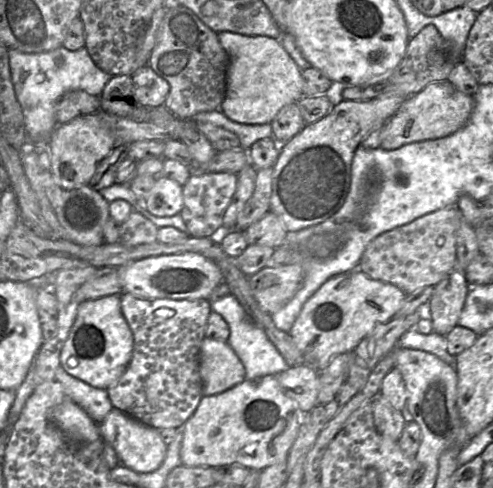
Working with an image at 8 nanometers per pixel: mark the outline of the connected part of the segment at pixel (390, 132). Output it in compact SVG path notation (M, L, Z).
M449 81L430 83L407 98L398 111L383 125L380 148L391 151L407 144L451 135L465 126L473 107L473 96L458 91Z

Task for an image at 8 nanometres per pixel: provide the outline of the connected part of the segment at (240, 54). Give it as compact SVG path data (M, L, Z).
M230 32L218 33L218 40L229 56L226 93L220 111L230 120L240 124L269 124L284 106L304 97L302 70L279 40Z

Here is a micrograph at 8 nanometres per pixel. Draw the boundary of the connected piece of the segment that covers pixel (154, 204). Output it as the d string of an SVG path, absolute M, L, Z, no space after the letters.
M164 176L156 177L155 184L142 200L144 208L157 217L180 214L183 208L183 186Z

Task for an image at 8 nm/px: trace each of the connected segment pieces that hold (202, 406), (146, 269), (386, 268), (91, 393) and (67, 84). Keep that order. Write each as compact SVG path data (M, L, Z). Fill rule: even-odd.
M267 375L255 380L245 379L225 392L202 397L194 414L182 427L182 465L241 465L261 471L287 462L298 435L300 420L301 412L296 402L285 394L277 375Z
M194 252L150 256L116 268L119 268L123 292L145 299L210 300L212 291L223 282L223 274L218 266Z
M449 207L383 233L368 245L361 258L359 269L374 280L397 286L407 295L424 287L434 287L457 268L456 233L462 218L457 207Z
M61 366L55 372L55 380L63 385L69 397L80 405L98 424L101 424L114 408L107 389L93 387L73 377Z
M62 45L62 46L54 49L54 50L51 50L48 52L41 52L41 53L23 53L23 52L20 52L18 50L15 50L15 49L9 49L8 53L9 53L9 67L10 67L10 72L11 72L11 80L13 83L16 98L17 98L20 106L21 106L21 108L23 110L23 114L24 114L24 126L25 126L25 130L26 130L26 143L27 143L27 140L35 143L37 146L31 146L31 147L35 147L36 149L45 149L46 148L46 144L47 144L47 141L48 141L50 134L57 127L57 122L55 119L55 105L56 105L57 101L66 92L74 91L74 90L82 90L82 91L85 91L92 96L98 96L99 97L103 88L105 87L105 85L109 82L109 80L112 77L111 75L102 71L101 69L99 69L95 65L95 63L93 62L92 58L90 57L90 55L89 55L89 53L85 47L80 48L79 50L76 50L76 51L70 51ZM57 59L63 60L63 64L61 66L57 65L57 63L56 63Z

